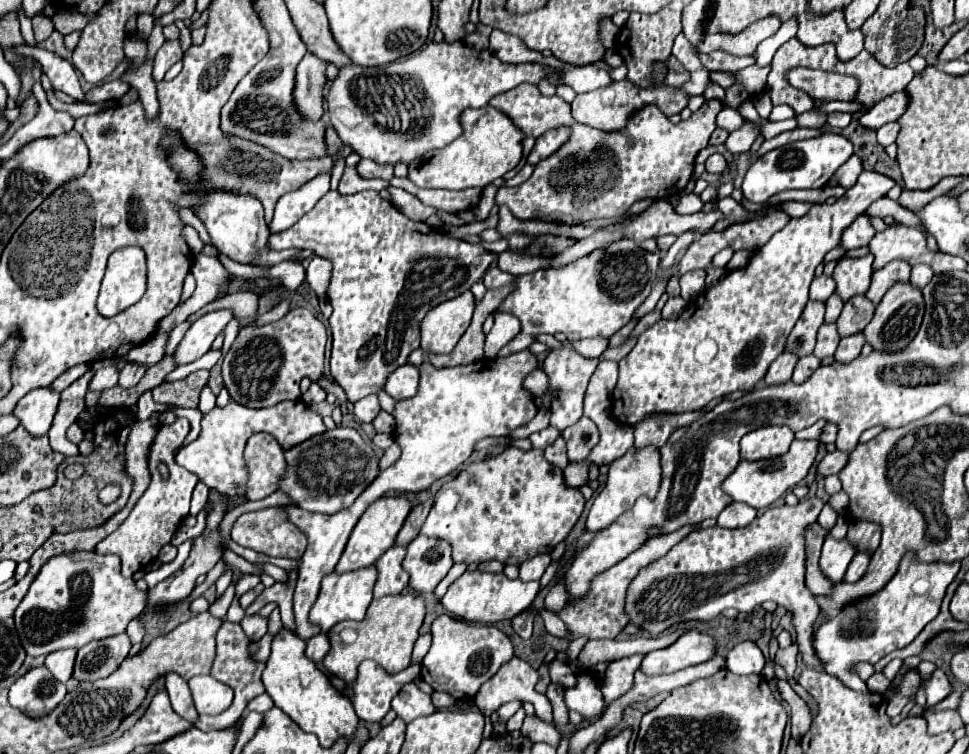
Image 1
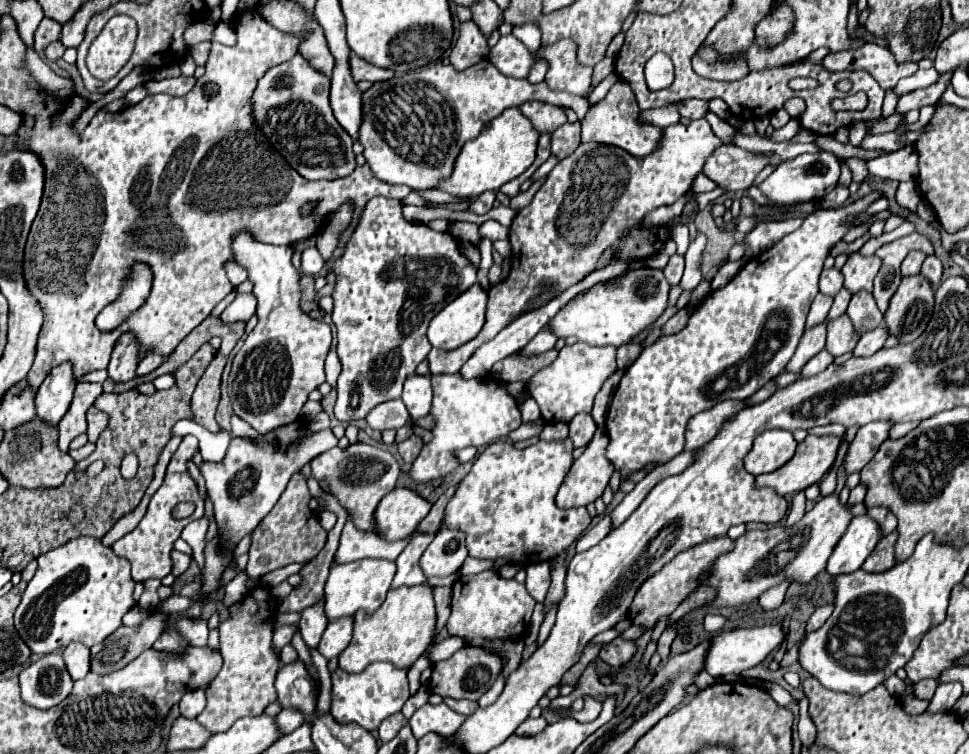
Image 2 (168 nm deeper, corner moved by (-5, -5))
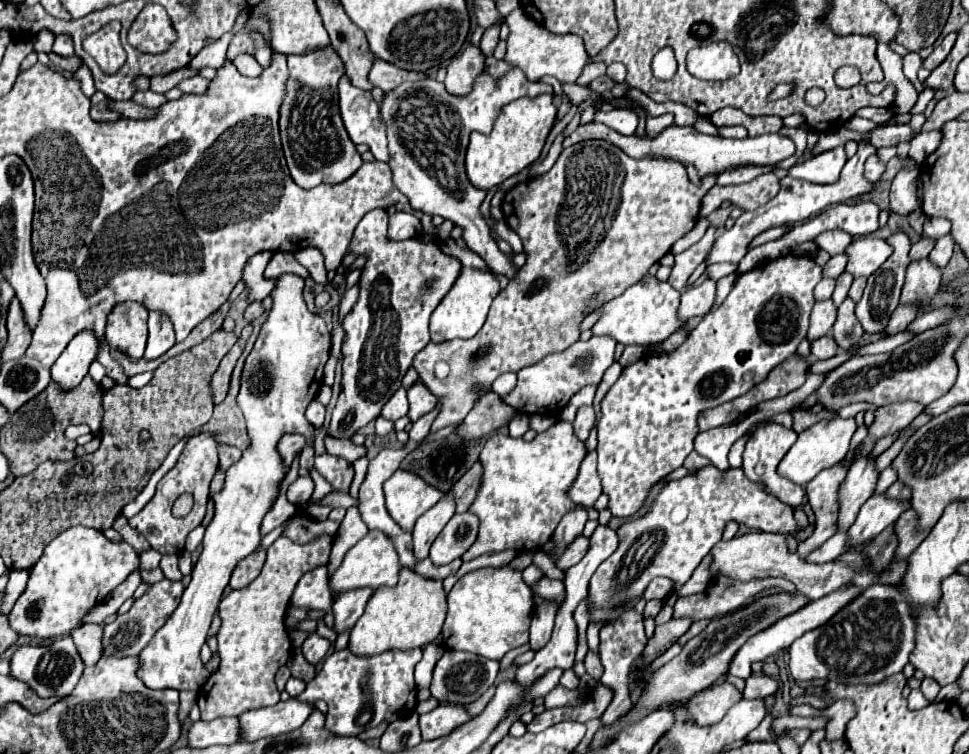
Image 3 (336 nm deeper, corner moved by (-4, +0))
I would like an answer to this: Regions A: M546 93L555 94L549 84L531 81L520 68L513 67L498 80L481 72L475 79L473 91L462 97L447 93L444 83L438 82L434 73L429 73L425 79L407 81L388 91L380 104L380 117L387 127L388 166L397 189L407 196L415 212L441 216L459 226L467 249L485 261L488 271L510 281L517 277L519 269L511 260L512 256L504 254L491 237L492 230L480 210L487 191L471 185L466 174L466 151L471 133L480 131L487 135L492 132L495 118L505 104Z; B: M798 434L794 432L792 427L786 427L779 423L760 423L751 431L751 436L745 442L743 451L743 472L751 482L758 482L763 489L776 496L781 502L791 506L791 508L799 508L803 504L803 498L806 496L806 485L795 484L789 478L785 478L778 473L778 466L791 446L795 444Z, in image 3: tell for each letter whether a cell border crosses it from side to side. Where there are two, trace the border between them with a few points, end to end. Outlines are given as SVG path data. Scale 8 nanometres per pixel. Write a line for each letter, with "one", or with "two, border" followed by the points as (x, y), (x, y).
A: one
B: one

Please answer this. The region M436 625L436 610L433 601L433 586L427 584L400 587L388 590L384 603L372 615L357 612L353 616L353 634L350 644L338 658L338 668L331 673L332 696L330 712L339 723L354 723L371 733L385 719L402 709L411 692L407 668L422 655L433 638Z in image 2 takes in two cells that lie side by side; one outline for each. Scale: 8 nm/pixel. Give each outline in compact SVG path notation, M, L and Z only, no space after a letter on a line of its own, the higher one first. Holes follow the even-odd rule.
M427 584L388 590L384 603L372 615L357 612L353 616L353 634L350 644L338 658L338 668L345 673L361 673L375 662L392 663L407 669L422 655L433 638L436 610L433 586Z
M370 663L361 673L345 673L337 668L331 673L332 696L330 712L339 723L354 723L371 733L377 729L385 719L402 709L411 692L407 669L394 667L392 663Z

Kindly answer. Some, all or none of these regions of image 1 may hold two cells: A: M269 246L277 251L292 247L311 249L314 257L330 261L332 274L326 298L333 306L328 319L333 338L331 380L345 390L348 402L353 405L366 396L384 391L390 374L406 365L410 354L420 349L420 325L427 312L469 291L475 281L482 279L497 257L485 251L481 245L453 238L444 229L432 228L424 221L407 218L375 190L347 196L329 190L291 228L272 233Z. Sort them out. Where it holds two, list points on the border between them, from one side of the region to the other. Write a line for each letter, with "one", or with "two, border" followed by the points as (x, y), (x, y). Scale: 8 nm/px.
A: one

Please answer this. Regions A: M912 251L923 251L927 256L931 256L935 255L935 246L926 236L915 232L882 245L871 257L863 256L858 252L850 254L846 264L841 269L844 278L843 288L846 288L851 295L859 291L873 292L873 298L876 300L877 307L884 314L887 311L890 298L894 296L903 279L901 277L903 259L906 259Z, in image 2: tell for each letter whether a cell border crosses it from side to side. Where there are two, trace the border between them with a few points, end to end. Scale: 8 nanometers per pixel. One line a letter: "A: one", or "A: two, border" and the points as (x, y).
A: two, border (873, 255), (877, 256), (880, 260), (880, 268), (872, 282), (873, 291)

